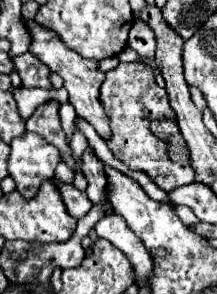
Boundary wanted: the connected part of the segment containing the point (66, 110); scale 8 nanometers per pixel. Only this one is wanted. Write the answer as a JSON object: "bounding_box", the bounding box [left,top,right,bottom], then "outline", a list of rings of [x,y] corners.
{"bounding_box":[60,103,76,139],"outline":[[[62,103],[60,117],[62,117],[62,123],[64,123],[64,131],[68,131],[68,139],[70,139],[72,131],[74,131],[74,121],[76,121],[76,113],[74,113],[72,103]]]}

